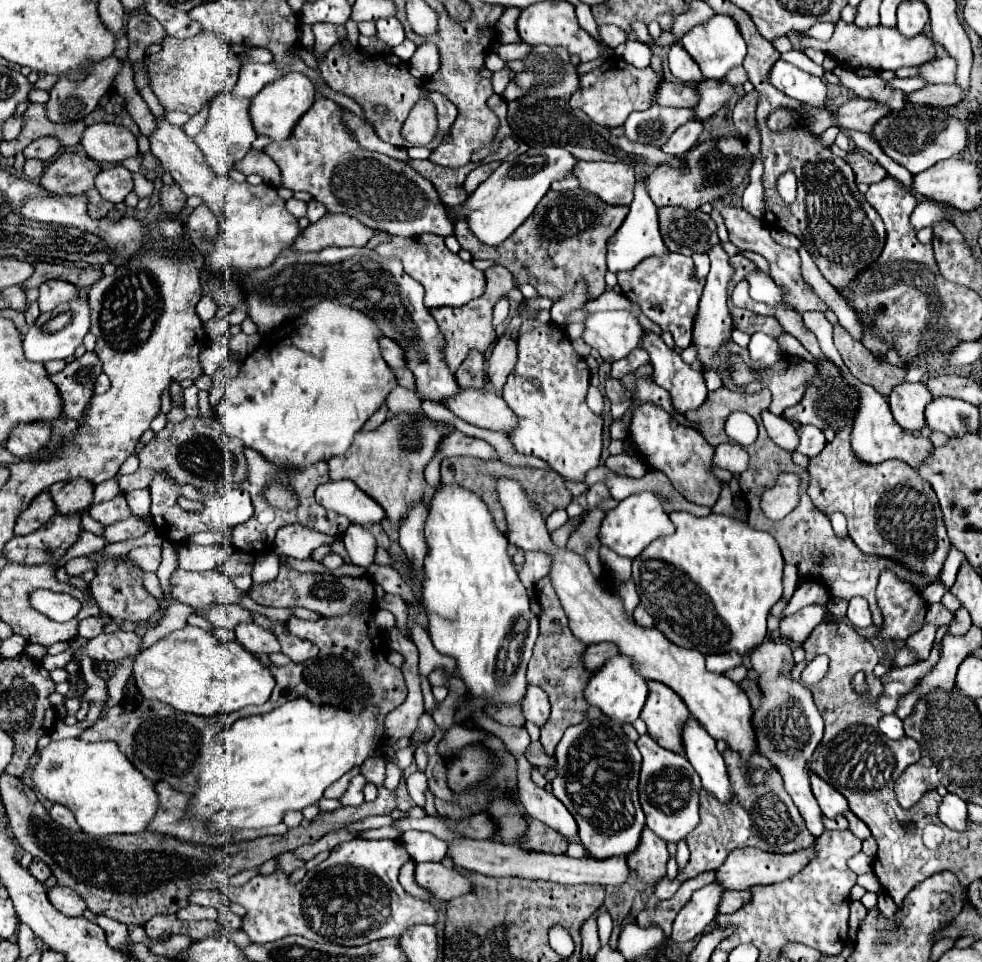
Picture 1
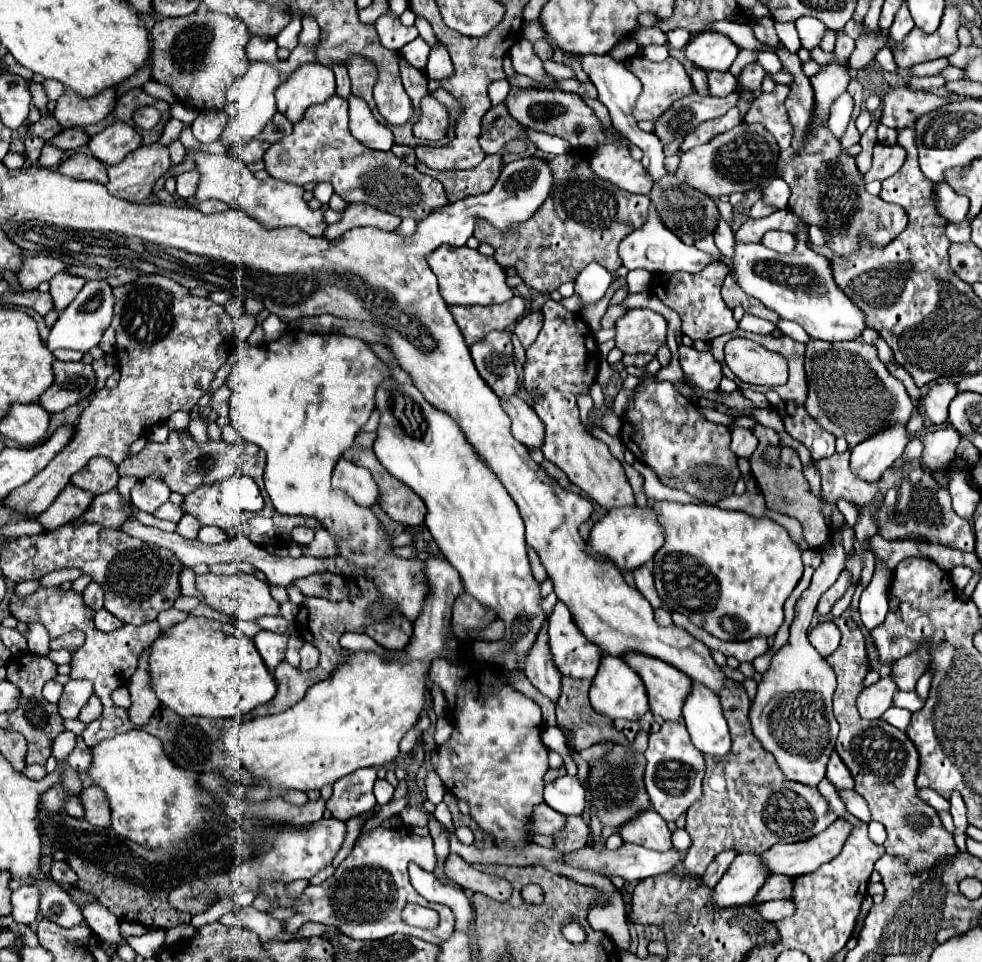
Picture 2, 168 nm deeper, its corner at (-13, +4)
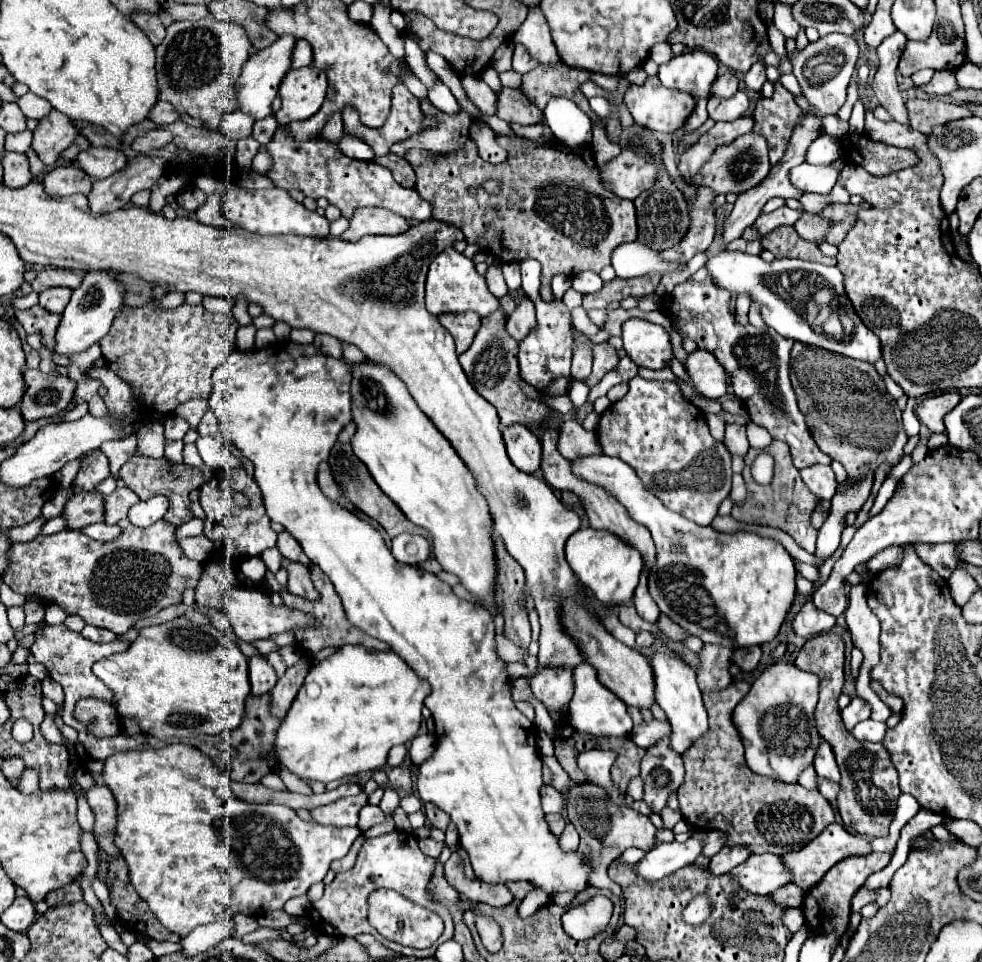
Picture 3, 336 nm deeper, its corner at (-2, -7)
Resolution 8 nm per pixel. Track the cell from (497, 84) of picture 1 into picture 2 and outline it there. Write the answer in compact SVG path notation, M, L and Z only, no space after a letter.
M521 38L519 42L515 42L513 48L509 50L509 56L513 60L513 68L517 74L525 74L525 76L537 80L539 84L545 84L551 90L557 88L555 80L545 72L543 60L533 52L533 44L529 40Z

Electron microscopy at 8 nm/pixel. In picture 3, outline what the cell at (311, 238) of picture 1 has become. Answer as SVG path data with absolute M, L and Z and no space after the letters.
M356 209L350 227L340 235L344 241L358 241L364 235L400 235L410 229L408 221L386 209Z

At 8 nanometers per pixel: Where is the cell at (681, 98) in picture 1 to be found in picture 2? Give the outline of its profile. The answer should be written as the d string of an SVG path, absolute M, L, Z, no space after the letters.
M711 72L709 90L711 96L727 96L737 90L737 78L731 72Z

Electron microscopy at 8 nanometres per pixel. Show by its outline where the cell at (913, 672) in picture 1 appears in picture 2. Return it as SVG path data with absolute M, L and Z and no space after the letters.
M891 676L887 678L881 678L879 682L875 682L873 686L865 688L859 698L857 698L857 708L859 708L859 714L867 720L873 720L873 718L879 718L887 708L891 708L891 700L893 700L893 694L895 694L897 686L893 682Z

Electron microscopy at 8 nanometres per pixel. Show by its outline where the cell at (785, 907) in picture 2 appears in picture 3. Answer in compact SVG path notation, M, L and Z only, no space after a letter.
M788 907L782 913L782 923L790 929L790 933L796 933L804 925L804 913L802 913L802 909L790 909Z

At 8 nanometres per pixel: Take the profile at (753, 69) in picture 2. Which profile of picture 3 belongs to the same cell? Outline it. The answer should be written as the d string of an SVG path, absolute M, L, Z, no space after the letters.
M762 61L754 63L754 65L748 69L748 73L742 73L742 75L740 75L740 79L742 79L742 83L744 83L744 87L746 87L748 91L760 91L762 85L764 85L764 81L766 81L764 63L762 63Z

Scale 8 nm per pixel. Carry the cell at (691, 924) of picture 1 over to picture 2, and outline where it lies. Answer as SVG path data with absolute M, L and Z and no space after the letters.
M737 854L713 890L713 906L725 908L749 904L769 876L771 872L765 868L759 854Z

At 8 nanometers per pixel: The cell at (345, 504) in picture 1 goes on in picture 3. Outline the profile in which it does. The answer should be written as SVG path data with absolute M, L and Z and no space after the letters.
M326 461L320 463L320 469L318 469L318 485L320 485L322 493L332 501L336 501L336 499L340 499L344 495L342 487L336 483L336 479L332 475L332 469L330 469L330 465Z

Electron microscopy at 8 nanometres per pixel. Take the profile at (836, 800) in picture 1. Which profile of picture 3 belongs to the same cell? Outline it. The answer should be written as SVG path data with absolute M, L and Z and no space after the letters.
M828 743L820 745L820 749L816 753L816 759L814 759L814 769L820 777L824 777L828 781L834 781L834 783L840 781L840 771L838 771L838 765L834 761L834 753L832 753Z

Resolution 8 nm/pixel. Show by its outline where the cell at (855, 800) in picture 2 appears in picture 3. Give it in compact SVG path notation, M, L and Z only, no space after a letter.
M818 777L818 791L820 791L820 793L822 793L830 803L834 803L836 797L838 797L840 787L838 787L838 783L832 783L832 781L828 781L828 779Z

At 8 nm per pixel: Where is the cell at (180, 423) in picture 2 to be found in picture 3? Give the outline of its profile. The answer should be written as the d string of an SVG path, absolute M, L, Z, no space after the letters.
M166 441L166 449L164 449L164 457L172 463L182 463L182 441Z

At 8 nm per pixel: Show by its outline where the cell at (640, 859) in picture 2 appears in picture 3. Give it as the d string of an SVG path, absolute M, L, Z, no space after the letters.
M688 839L686 843L658 843L644 855L642 861L634 865L634 873L644 881L660 881L664 877L670 877L674 871L692 865L700 851L702 845L696 839Z

